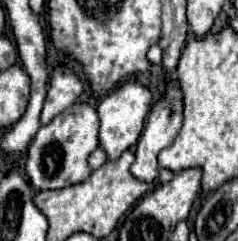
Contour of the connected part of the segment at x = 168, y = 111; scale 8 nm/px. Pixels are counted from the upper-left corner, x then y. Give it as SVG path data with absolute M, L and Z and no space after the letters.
M170 77L164 93L160 93L158 99L154 101L154 105L150 109L150 115L148 115L148 121L146 121L146 125L144 125L140 137L138 137L136 161L130 169L134 173L134 177L138 177L142 181L154 181L158 177L158 159L156 157L162 149L172 145L180 127L182 127L182 93L180 93L180 85L178 85L176 77Z

